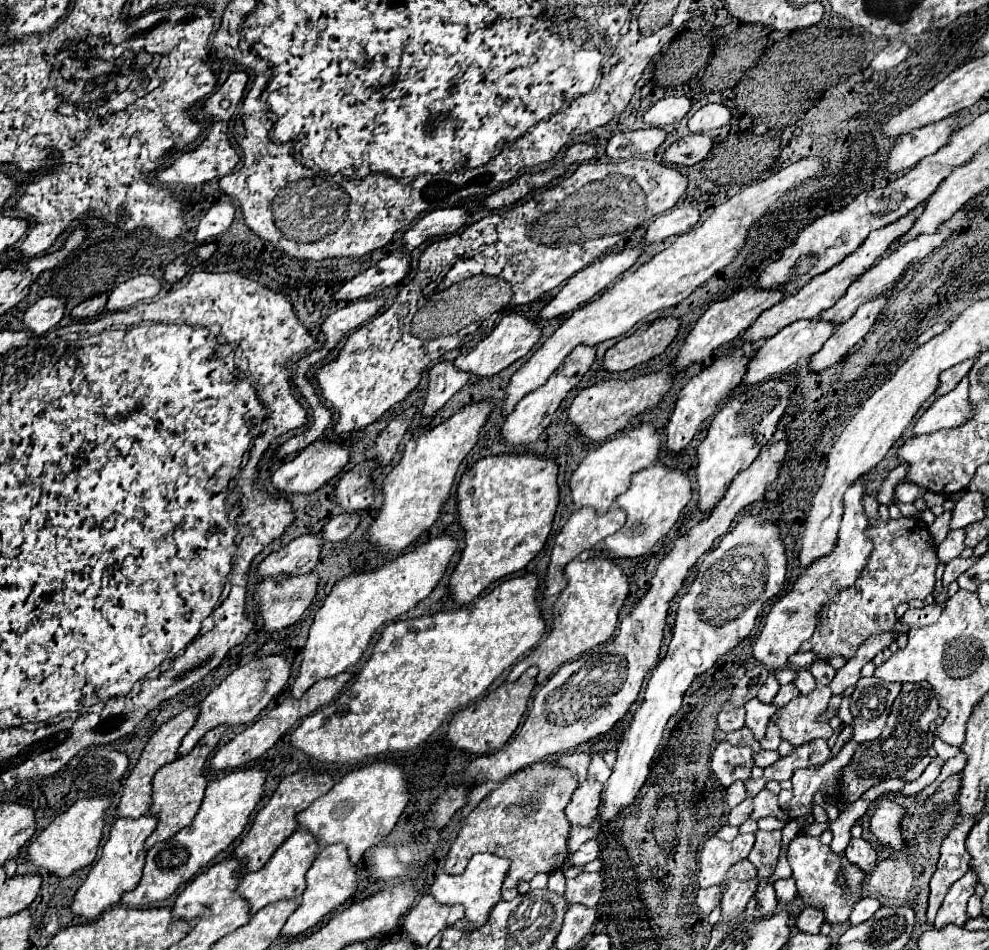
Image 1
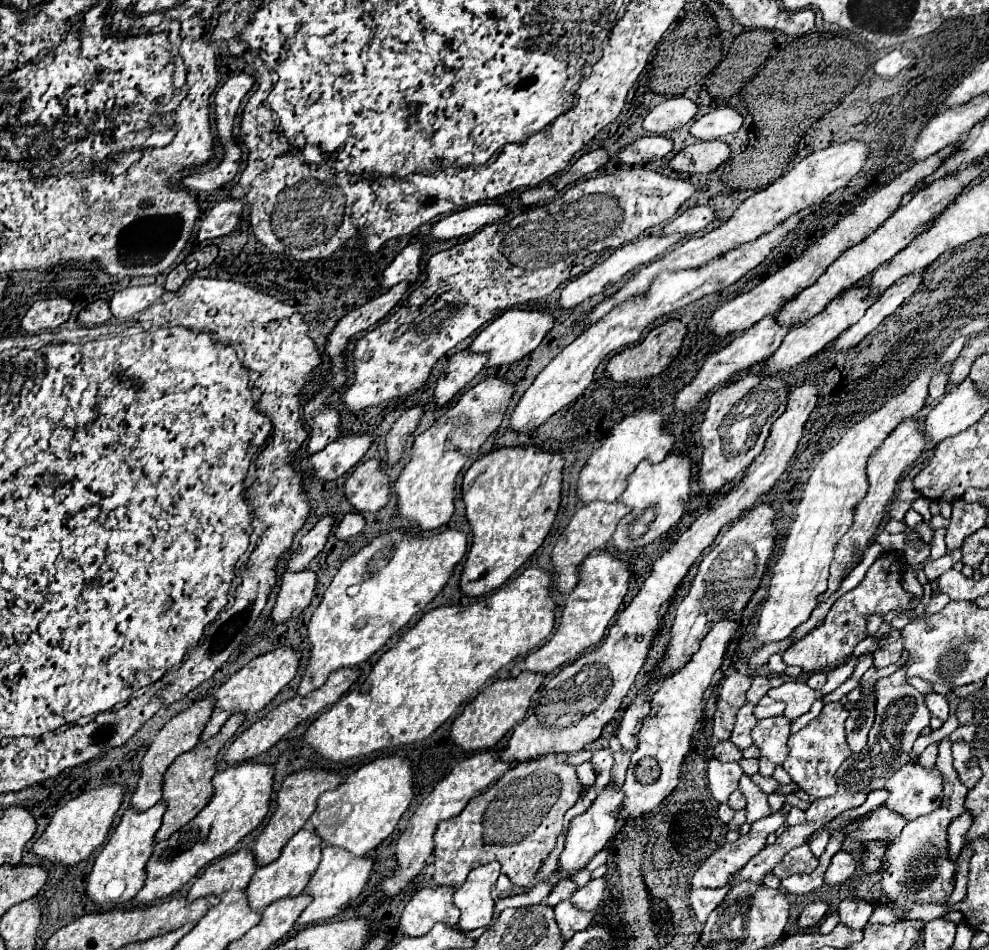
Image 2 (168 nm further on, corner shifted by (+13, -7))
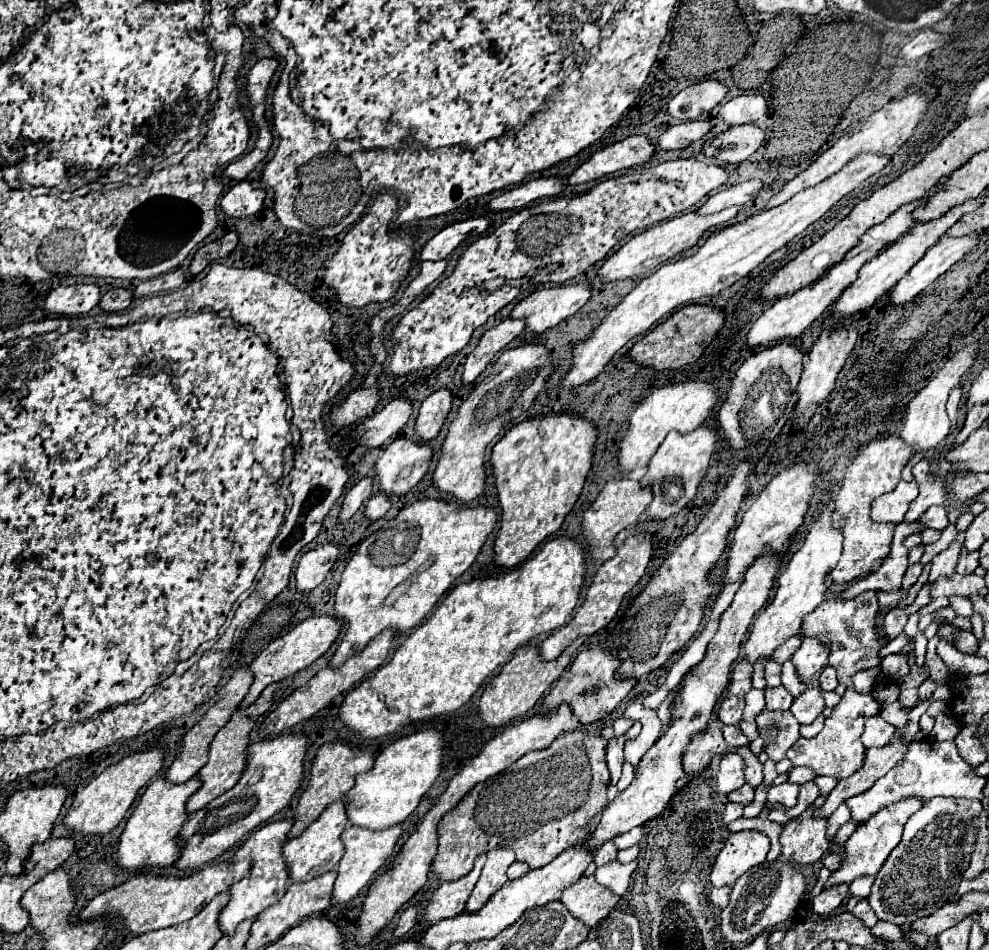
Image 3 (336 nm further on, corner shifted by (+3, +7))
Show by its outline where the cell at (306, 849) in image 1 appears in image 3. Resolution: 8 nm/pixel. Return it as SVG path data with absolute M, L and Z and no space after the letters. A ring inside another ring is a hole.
M338 800L330 804L316 822L312 822L310 828L306 828L298 838L288 840L284 844L284 858L288 862L288 872L290 872L290 882L306 882L312 880L324 872L330 872L336 868L344 854L344 844L340 840L340 834L348 826L348 814L346 814L346 802Z

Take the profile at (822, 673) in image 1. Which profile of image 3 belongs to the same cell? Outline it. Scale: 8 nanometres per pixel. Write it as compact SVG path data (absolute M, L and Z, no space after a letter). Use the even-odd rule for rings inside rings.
M826 666L820 674L820 688L822 690L834 690L838 686L838 680L836 680L836 674L834 674L834 668Z

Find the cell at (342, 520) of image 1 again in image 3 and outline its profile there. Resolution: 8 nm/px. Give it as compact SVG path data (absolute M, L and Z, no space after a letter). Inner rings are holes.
M376 494L376 496L372 496L372 498L366 502L364 514L366 514L370 520L380 520L380 518L390 510L390 506L392 506L390 496L386 496L386 494Z

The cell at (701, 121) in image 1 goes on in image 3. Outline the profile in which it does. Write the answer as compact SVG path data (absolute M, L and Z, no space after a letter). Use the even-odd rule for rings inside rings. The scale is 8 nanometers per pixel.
M744 92L720 106L720 116L726 124L754 124L768 114L768 102L760 92Z

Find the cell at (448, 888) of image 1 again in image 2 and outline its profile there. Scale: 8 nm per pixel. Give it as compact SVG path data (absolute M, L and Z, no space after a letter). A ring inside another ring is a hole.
M488 862L484 866L474 868L466 882L454 886L454 906L460 908L460 930L476 930L484 928L492 922L494 916L494 896L492 886L500 874L498 862Z

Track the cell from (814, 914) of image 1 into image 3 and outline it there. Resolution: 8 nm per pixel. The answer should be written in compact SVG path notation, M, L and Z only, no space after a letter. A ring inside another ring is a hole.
M838 884L838 886L826 888L814 898L812 910L816 914L830 914L832 910L836 910L844 902L846 894L848 894L848 884Z

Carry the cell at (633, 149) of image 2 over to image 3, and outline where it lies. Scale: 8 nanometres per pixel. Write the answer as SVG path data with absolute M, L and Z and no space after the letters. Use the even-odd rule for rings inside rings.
M694 120L694 122L682 122L678 126L668 128L660 140L658 140L658 148L660 150L682 150L688 144L704 138L710 132L712 124L708 120Z

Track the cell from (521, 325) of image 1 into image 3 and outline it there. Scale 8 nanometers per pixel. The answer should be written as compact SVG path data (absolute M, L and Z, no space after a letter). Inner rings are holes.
M560 284L534 290L528 298L518 302L510 318L526 320L526 332L542 334L554 328L590 300L590 284Z

